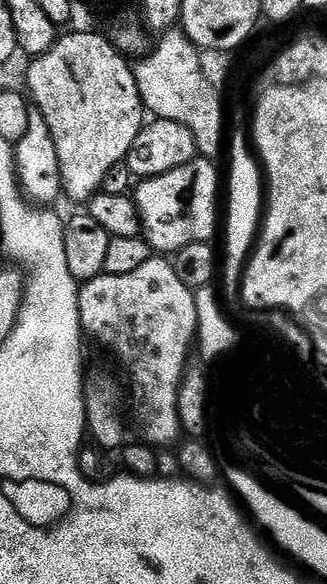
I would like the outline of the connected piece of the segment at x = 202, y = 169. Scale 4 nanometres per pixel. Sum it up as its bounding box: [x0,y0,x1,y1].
[133,156,219,256]

